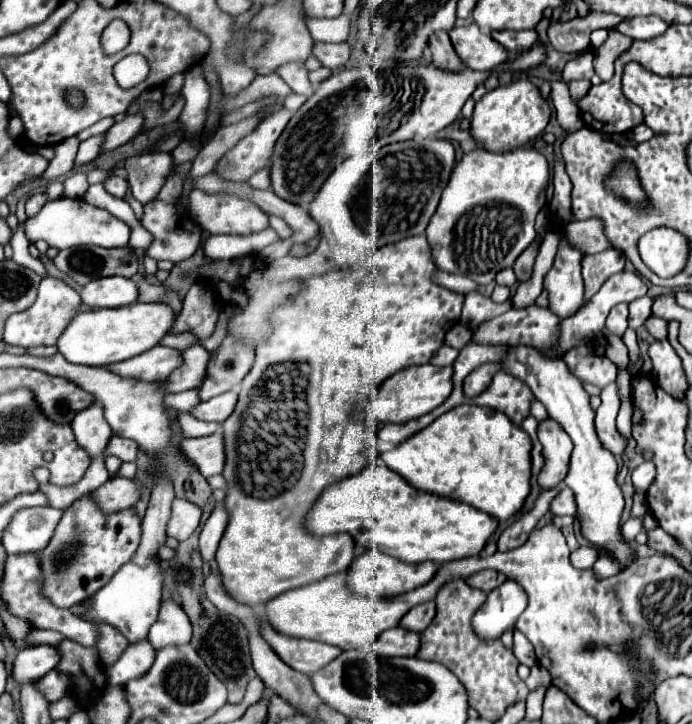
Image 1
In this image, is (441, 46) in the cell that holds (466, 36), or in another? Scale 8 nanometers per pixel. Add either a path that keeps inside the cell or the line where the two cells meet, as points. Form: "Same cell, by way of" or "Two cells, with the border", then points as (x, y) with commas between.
Two cells, with the border (449, 34), (453, 47), (457, 52), (457, 55), (459, 55), (461, 61), (463, 61), (463, 63), (467, 65), (468, 68)

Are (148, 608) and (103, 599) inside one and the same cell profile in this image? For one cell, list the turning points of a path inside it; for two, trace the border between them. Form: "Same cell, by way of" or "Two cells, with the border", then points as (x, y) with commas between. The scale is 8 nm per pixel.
Same cell, by way of (126, 605)

